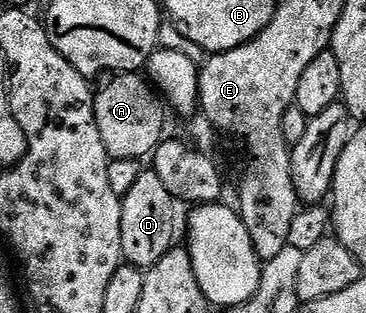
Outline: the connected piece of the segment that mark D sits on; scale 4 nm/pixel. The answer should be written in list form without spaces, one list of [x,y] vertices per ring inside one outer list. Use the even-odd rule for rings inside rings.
[[[152,170],[142,171],[139,182],[131,186],[121,201],[121,254],[133,267],[142,270],[154,268],[174,247],[173,205],[175,199],[163,186],[162,179]]]

